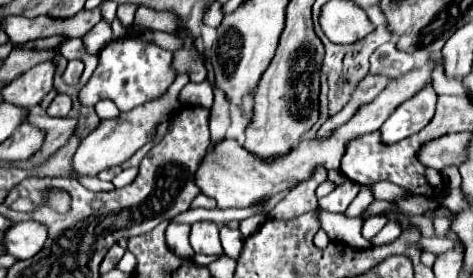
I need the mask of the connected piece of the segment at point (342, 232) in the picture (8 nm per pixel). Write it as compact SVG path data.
M317 209L317 219L319 219L321 229L329 235L331 241L345 243L353 249L371 247L371 243L365 241L361 235L363 221L359 217L347 217L343 213L327 213L327 211Z

